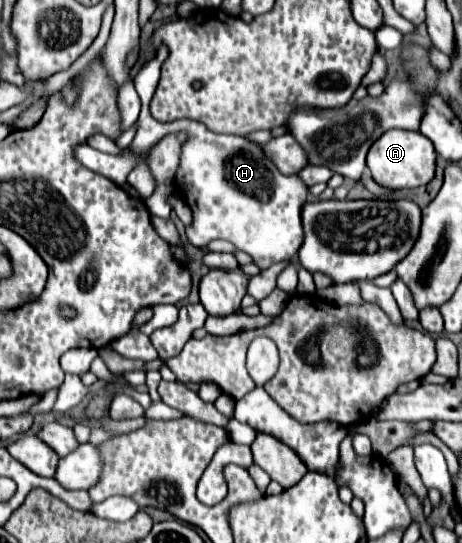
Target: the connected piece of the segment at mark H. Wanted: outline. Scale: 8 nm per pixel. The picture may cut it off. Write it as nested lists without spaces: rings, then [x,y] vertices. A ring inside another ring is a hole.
[[[152,58],[136,76],[136,92],[142,100],[142,110],[132,148],[136,152],[146,152],[170,132],[188,132],[188,142],[182,148],[182,160],[176,174],[176,186],[184,190],[186,204],[194,214],[194,224],[186,228],[190,244],[204,248],[210,240],[228,240],[238,250],[246,252],[260,270],[292,258],[304,240],[300,220],[304,200],[308,200],[308,188],[304,182],[296,174],[280,174],[262,148],[244,136],[216,134],[202,122],[188,118],[174,122],[154,120],[150,114],[150,100],[158,86],[160,64],[162,62]]]

